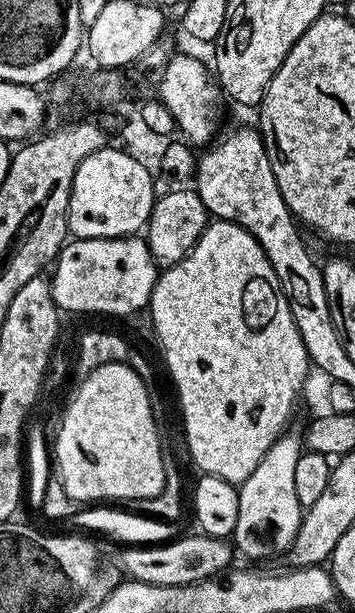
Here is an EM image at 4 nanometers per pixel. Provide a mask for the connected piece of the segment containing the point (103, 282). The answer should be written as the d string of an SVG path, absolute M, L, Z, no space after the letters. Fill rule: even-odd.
M137 233L117 239L74 238L62 246L53 269L51 290L62 312L94 311L97 315L118 317L148 308L159 274L148 242Z

